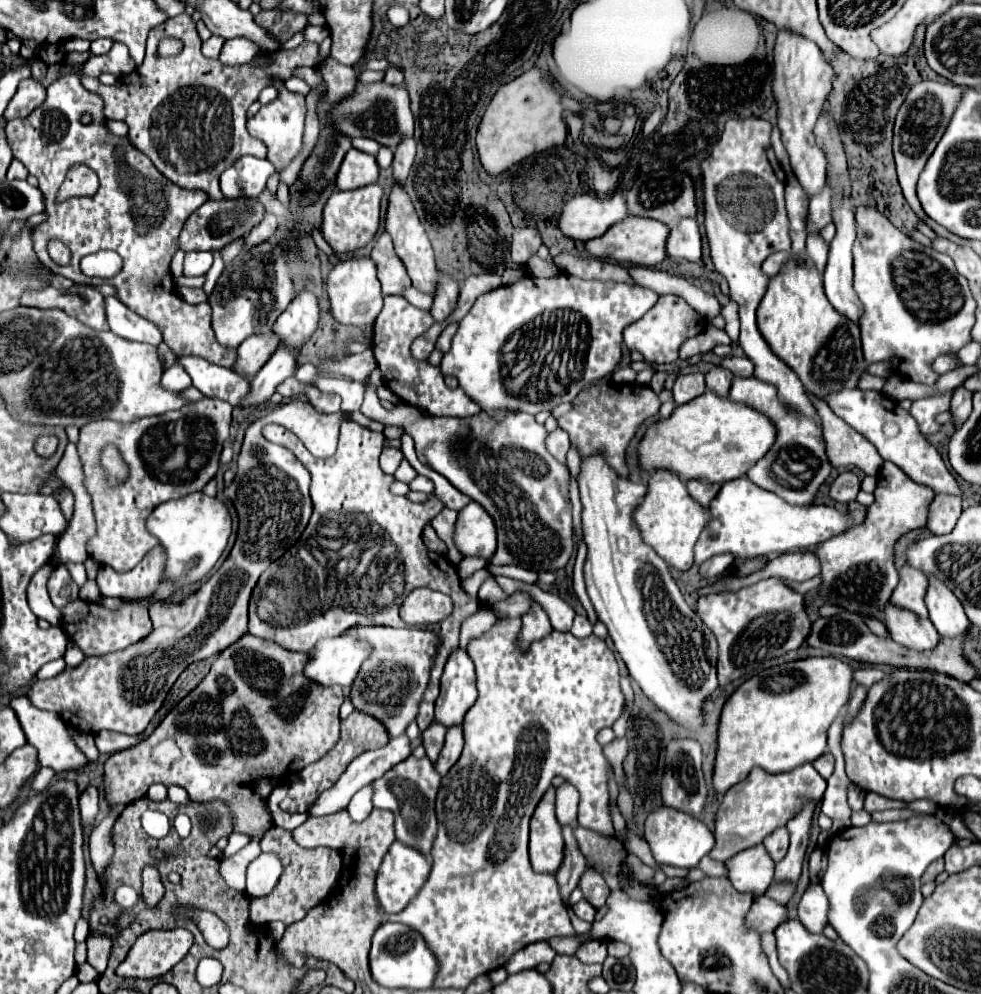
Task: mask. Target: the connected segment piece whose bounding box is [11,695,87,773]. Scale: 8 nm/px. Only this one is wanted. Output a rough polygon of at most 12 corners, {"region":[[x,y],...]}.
{"region":[[25,695],[11,699],[41,767],[81,769],[87,759],[59,715]]}

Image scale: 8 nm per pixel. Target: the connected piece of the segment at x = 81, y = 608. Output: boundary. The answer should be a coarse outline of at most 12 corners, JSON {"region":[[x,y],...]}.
{"region":[[77,599],[63,629],[87,657],[123,651],[151,631],[147,609]]}

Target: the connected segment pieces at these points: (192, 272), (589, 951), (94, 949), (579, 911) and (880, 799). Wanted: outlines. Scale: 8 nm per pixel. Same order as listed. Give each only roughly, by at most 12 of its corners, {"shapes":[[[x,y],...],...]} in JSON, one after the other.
{"shapes":[[[187,253],[185,277],[205,275],[213,253]],[[587,941],[577,957],[583,963],[603,963],[605,941]],[[89,933],[76,944],[77,965],[89,961],[99,973],[107,969],[111,937]],[[585,899],[571,909],[579,919],[593,923],[595,907]],[[877,793],[865,795],[865,811],[903,809],[905,801],[887,799]]]}

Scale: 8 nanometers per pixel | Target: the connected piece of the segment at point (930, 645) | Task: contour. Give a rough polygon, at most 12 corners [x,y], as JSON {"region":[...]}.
{"region":[[889,603],[883,621],[891,639],[915,651],[939,645],[929,619]]}

